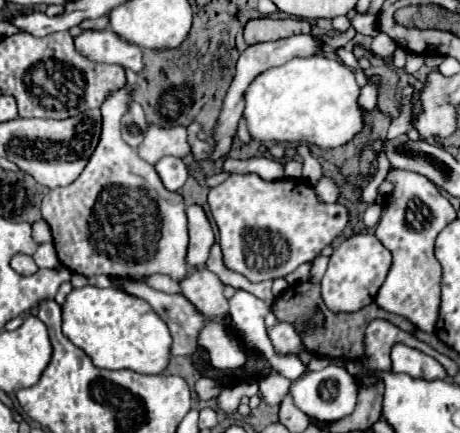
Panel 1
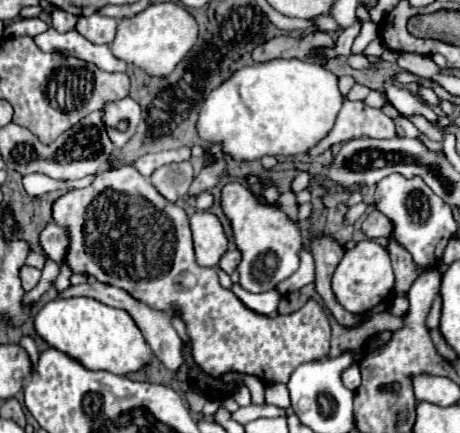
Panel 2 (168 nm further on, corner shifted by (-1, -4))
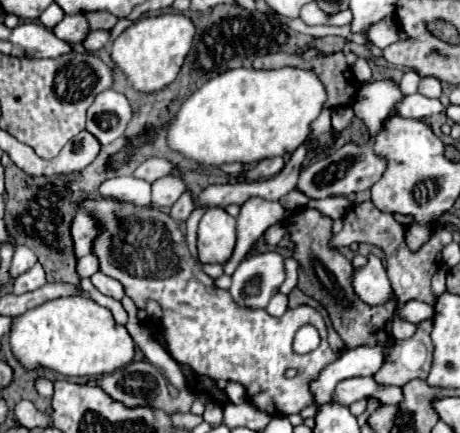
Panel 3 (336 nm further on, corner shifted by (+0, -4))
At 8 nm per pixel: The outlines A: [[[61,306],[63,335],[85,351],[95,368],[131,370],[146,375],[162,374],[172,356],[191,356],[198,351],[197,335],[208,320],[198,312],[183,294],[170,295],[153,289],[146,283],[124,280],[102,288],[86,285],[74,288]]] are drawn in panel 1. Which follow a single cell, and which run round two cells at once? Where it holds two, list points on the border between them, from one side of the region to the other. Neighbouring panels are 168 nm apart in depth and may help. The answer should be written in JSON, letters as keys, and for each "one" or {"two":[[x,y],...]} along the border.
{"A":{"two":[[113,285],[118,289],[141,298],[165,323],[171,338],[169,352],[172,355]]}}

